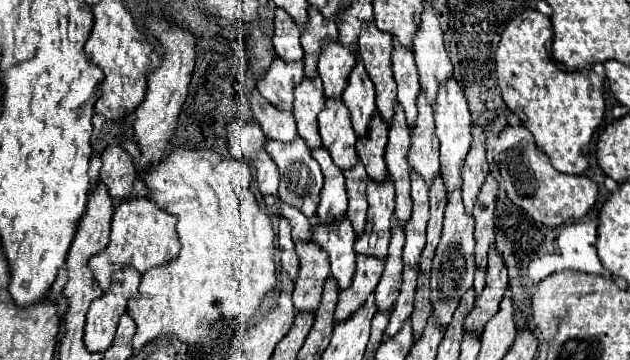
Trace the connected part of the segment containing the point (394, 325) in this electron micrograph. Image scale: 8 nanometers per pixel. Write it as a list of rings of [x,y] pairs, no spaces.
[[[405,268],[403,270],[403,286],[401,286],[401,294],[389,314],[389,326],[385,330],[383,340],[387,340],[389,336],[395,336],[405,320],[409,320],[411,312],[413,312],[413,296],[415,296],[415,280],[417,280],[417,268]]]

